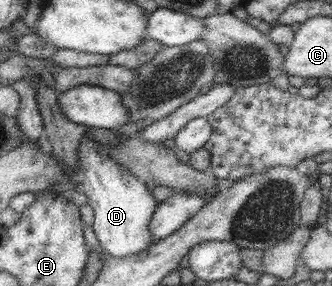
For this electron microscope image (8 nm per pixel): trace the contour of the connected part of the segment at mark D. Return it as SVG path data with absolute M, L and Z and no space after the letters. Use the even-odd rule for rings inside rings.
M86 137L82 140L82 145L78 147L79 166L82 168L80 183L84 186L84 192L88 197L88 203L92 206L94 215L93 231L98 237L98 243L102 246L102 251L114 257L130 257L142 253L154 244L154 238L150 232L150 221L156 212L158 202L151 191L151 185L145 183L138 177L130 174L130 169L118 164L114 157L106 155L100 151L100 143L96 139Z

